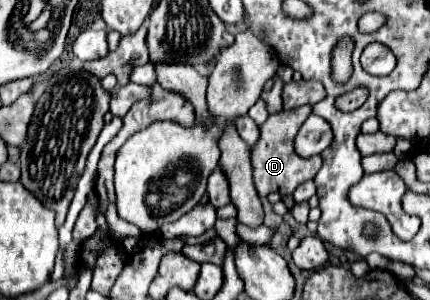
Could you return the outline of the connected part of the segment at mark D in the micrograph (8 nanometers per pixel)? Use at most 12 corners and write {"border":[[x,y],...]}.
{"border":[[312,107],[270,115],[252,149],[260,197],[294,189],[320,171],[294,137]]}

